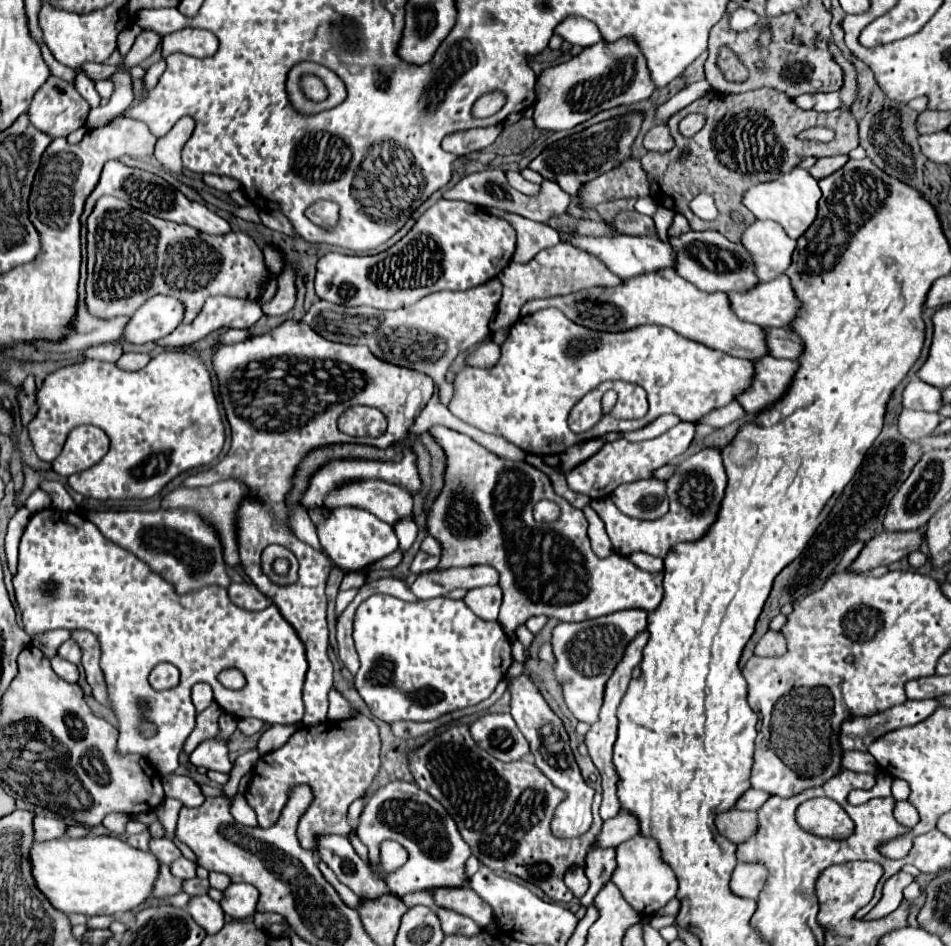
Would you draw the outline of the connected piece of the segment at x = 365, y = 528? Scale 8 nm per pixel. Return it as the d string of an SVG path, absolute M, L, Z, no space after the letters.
M334 509L332 515L318 527L318 537L326 553L344 573L366 569L370 563L398 549L398 539L394 535L394 529L388 523L374 517L372 513L358 509Z

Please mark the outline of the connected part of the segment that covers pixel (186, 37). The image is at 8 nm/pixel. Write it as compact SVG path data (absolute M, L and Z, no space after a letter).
M186 27L178 33L170 33L161 40L162 57L182 51L194 57L210 57L218 49L218 39L204 29Z

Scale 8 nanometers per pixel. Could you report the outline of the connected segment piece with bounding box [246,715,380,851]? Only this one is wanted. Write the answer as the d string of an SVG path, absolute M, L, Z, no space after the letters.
M358 715L344 721L322 721L312 727L300 727L276 751L262 755L252 771L252 781L246 791L248 805L256 811L260 827L268 829L278 821L290 791L296 785L308 785L314 791L314 801L298 821L296 837L304 849L316 849L316 839L322 833L348 835L352 831L346 813L348 805L360 799L380 769L380 733L372 719Z

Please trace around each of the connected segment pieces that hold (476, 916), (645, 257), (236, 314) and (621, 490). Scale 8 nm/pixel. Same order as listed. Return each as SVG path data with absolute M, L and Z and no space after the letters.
M432 889L434 903L444 909L454 909L476 921L478 927L494 923L494 913L472 889Z
M576 235L574 239L570 239L570 243L578 249L584 249L592 255L596 255L598 259L602 259L606 263L606 267L616 273L622 279L630 279L636 275L644 275L644 273L652 273L658 269L666 269L666 267L674 267L674 249L668 241L662 241L658 237L632 237L632 235L620 235L620 237L580 237Z
M210 297L202 313L188 325L180 325L168 337L158 339L160 347L180 347L200 341L218 329L248 329L262 317L260 303L234 297Z
M644 479L620 485L610 499L624 515L636 519L658 519L668 511L666 481L660 479Z

